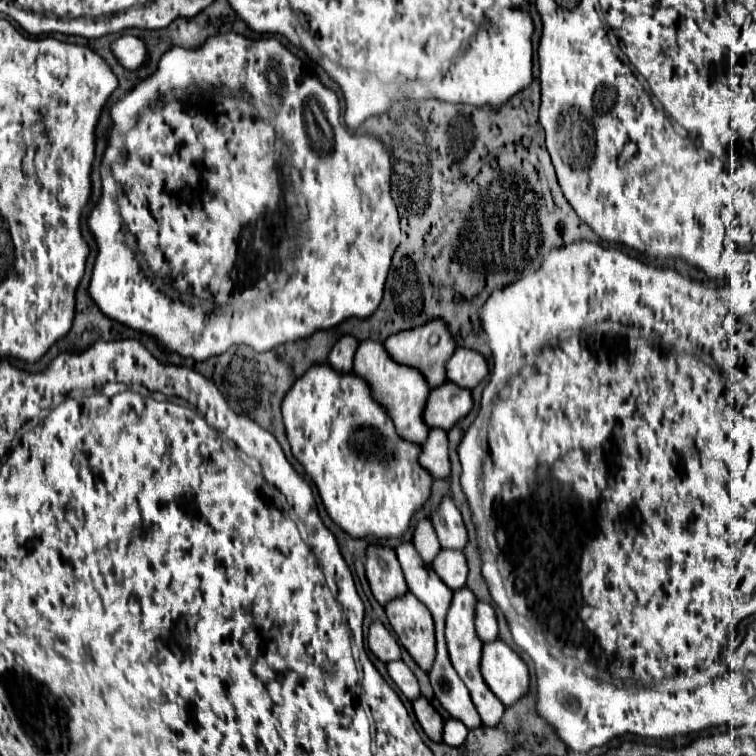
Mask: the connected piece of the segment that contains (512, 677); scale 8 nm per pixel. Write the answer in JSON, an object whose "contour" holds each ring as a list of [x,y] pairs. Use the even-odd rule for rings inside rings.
{"contour":[[[503,640],[483,646],[481,674],[491,692],[505,706],[513,706],[519,696],[529,692],[529,666]]]}

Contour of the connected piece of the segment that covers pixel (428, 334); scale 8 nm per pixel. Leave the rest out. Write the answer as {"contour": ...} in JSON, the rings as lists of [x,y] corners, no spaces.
{"contour":[[[431,320],[429,324],[421,328],[411,328],[407,332],[397,332],[385,340],[385,348],[391,354],[391,358],[399,364],[407,364],[413,368],[419,368],[429,386],[437,388],[439,384],[445,384],[445,360],[453,356],[453,350],[457,350],[457,344],[453,336],[449,336],[449,328],[445,328],[445,320]]]}

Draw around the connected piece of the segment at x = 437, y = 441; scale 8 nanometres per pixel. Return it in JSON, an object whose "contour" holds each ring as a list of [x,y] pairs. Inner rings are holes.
{"contour":[[[433,428],[427,440],[423,442],[423,452],[419,456],[423,468],[431,472],[433,478],[447,478],[451,474],[451,460],[449,460],[449,440],[447,432]]]}

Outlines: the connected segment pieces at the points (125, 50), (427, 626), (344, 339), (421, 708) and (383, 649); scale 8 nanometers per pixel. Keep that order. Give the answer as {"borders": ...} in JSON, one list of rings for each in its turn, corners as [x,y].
{"borders":[[[[125,34],[121,38],[117,38],[113,44],[111,44],[117,60],[121,66],[125,66],[127,70],[137,70],[141,68],[145,62],[147,62],[147,46],[141,38],[137,36],[131,36],[131,34]]],[[[405,594],[385,606],[387,618],[399,638],[399,642],[407,648],[413,660],[429,672],[433,666],[435,650],[435,624],[429,610],[413,596]]],[[[349,334],[341,336],[341,338],[335,342],[335,346],[333,346],[333,350],[331,350],[327,362],[329,362],[333,368],[337,368],[337,370],[351,372],[351,370],[353,370],[353,356],[355,356],[355,352],[357,352],[357,344],[359,344],[359,342],[357,342],[355,336],[349,336]]],[[[423,696],[417,698],[413,702],[413,710],[415,716],[423,728],[423,732],[433,740],[433,742],[441,742],[441,728],[445,726],[443,718],[439,716],[439,712],[429,704],[429,700],[425,700]]],[[[375,620],[369,628],[369,648],[385,664],[401,660],[401,648],[381,620]]]]}

